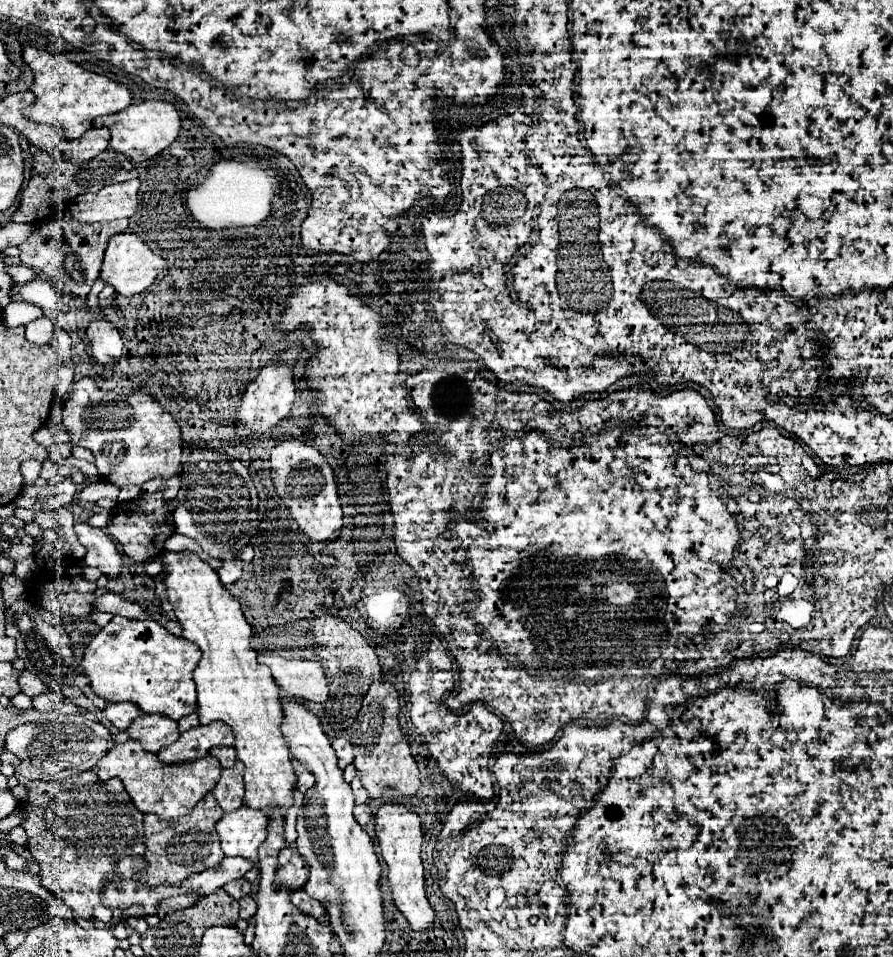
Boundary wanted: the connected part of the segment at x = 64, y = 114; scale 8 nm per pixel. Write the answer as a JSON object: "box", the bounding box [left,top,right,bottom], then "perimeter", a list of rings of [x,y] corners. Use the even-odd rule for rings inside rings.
{"box":[23,47,133,139],"perimeter":[[[27,47],[23,51],[23,59],[35,73],[35,83],[31,87],[31,91],[35,93],[35,103],[25,111],[25,115],[31,121],[47,123],[61,129],[67,139],[77,139],[87,129],[91,129],[95,117],[117,113],[133,103],[133,93],[127,85],[111,81],[109,77],[93,71],[85,71],[81,65],[71,63],[59,55]]]}

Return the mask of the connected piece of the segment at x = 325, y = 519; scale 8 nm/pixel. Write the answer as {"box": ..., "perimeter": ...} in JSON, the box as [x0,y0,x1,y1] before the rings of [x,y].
{"box":[263,439,343,541],"perimeter":[[[285,439],[271,449],[269,461],[271,461],[271,479],[275,483],[275,491],[285,506],[265,511],[263,519],[281,519],[293,515],[299,529],[311,541],[329,539],[331,533],[343,525],[343,513],[341,513],[335,473],[327,463],[327,457],[317,447],[307,445],[301,439]]]}

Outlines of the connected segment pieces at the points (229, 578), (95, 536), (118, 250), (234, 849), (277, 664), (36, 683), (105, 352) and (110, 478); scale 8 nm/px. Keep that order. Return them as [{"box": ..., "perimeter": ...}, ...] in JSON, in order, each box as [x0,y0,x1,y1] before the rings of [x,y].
[{"box":[215,553,243,585],"perimeter":[[[231,553],[231,561],[223,561],[223,557],[215,557],[215,559],[219,559],[221,561],[221,567],[219,567],[219,579],[221,579],[221,583],[223,585],[229,585],[229,583],[235,583],[235,581],[239,581],[241,579],[241,575],[243,575],[243,561],[241,563],[237,563],[237,555],[239,553]]]},{"box":[75,521,123,577],"perimeter":[[[85,521],[75,523],[75,535],[79,543],[87,549],[87,555],[83,557],[85,565],[101,569],[105,575],[115,577],[121,573],[123,561],[117,545],[111,541],[111,537],[101,527],[91,527]]]},{"box":[101,233,165,295],"perimeter":[[[119,233],[111,237],[107,243],[105,261],[101,267],[101,279],[113,285],[115,291],[121,295],[135,295],[145,291],[163,269],[165,269],[165,259],[161,255],[155,255],[149,249],[149,245],[145,245],[145,241],[141,241],[135,233]]]},{"box":[215,805,267,863],"perimeter":[[[241,805],[235,813],[225,813],[215,829],[225,855],[241,855],[257,863],[257,847],[267,837],[267,817],[261,809]]]},{"box":[259,655,329,703],"perimeter":[[[259,655],[259,661],[271,669],[277,685],[281,685],[281,689],[291,697],[317,703],[329,699],[327,677],[317,661],[285,659],[279,655]]]},{"box":[19,671,45,697],"perimeter":[[[23,671],[21,677],[19,677],[19,685],[21,685],[21,691],[29,697],[37,697],[41,693],[45,693],[45,685],[35,677],[31,675],[29,671]]]},{"box":[87,319,123,365],"perimeter":[[[95,319],[87,327],[87,337],[91,341],[91,355],[107,365],[109,361],[115,361],[123,355],[123,339],[113,323],[105,319]]]},{"box":[63,377,181,487],"perimeter":[[[83,377],[63,403],[63,423],[73,445],[85,447],[95,457],[103,481],[117,487],[143,485],[151,479],[169,479],[181,469],[181,431],[177,421],[155,397],[137,389],[131,395],[99,389],[93,377]]]}]

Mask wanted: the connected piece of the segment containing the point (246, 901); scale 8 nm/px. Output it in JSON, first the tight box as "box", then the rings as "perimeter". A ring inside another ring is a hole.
{"box":[239,895,257,919],"perimeter":[[[251,895],[243,897],[243,899],[239,901],[239,905],[241,905],[241,913],[239,913],[241,919],[251,919],[251,917],[255,915],[255,911],[257,911],[257,905],[255,905],[255,901],[253,901]]]}

